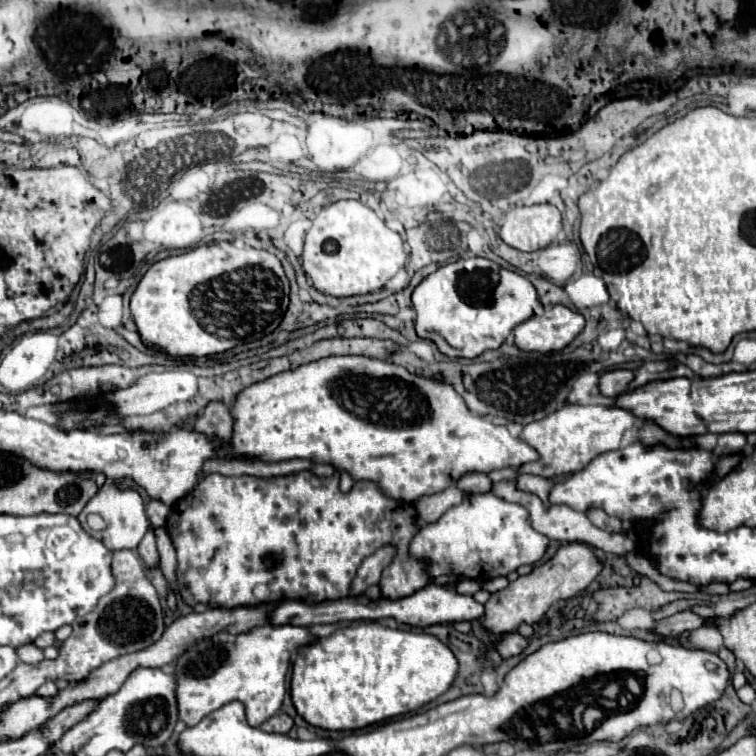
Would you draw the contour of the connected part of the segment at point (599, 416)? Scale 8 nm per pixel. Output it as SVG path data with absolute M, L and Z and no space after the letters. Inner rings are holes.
M565 404L552 414L548 414L546 418L524 426L520 438L538 450L540 460L528 462L526 466L520 466L518 470L522 474L534 474L542 478L574 474L586 468L596 456L610 450L618 450L622 434L630 430L634 422L636 422L636 416L630 410L620 408L616 404L608 404L608 406Z

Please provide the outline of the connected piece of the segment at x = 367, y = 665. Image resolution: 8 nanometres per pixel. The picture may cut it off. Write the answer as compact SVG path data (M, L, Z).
M378 622L336 630L330 638L320 638L298 652L292 666L290 694L298 714L322 730L358 730L422 708L444 694L456 680L458 660L454 652L432 634L416 634L386 628Z

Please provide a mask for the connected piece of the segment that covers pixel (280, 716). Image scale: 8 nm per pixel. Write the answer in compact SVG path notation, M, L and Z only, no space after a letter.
M278 712L278 714L274 714L272 718L268 718L260 728L262 730L266 730L266 732L280 732L280 734L288 734L290 732L290 728L292 728L292 718L286 714L286 712Z

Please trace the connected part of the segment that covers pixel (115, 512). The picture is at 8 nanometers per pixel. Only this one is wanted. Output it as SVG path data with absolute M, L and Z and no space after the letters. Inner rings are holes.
M106 482L92 498L90 502L84 506L84 510L78 514L78 522L82 524L82 528L88 532L88 534L94 534L96 538L102 538L106 542L106 548L110 550L122 550L122 548L130 548L134 550L136 544L144 538L146 530L150 528L150 522L146 518L146 510L144 510L144 502L140 498L140 494L136 490L122 490L118 488L116 484L110 484ZM88 514L98 514L102 516L102 520L106 522L106 528L96 532L92 530L88 524L86 524L86 518Z

